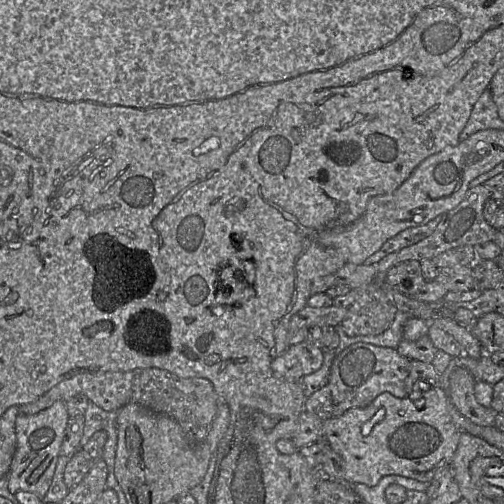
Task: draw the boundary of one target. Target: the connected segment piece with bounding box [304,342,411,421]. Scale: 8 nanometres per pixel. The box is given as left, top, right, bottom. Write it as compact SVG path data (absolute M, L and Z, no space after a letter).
M357 342L351 344L334 357L327 384L306 398L304 411L325 421L340 416L350 408L368 406L378 395L387 392L397 398L407 396L406 379L410 372L411 360L402 357L396 349Z

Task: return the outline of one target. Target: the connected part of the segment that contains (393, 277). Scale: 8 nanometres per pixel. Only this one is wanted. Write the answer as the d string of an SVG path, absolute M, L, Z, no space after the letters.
M418 260L404 261L386 273L387 286L406 296L413 296L425 282Z

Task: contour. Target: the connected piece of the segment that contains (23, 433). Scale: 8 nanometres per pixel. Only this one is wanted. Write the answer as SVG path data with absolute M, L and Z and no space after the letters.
M56 401L48 409L34 415L19 414L15 421L16 451L8 476L8 488L12 494L32 492L40 498L46 495L60 455L60 448L69 420L66 402Z

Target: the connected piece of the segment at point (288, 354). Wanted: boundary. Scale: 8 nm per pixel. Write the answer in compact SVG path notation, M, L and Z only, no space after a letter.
M309 340L289 346L271 364L273 374L287 381L301 381L304 376L319 370L323 364L323 351Z

